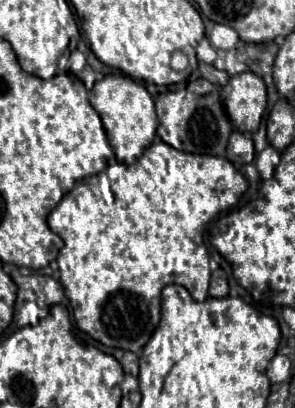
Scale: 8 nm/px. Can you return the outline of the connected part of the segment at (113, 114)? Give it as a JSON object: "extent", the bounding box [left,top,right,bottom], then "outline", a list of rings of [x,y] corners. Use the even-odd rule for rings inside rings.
{"extent":[90,75,158,165],"outline":[[[106,75],[90,91],[90,103],[100,113],[104,131],[118,161],[126,165],[136,163],[142,157],[144,149],[154,141],[158,127],[155,103],[146,87],[126,75]]]}

